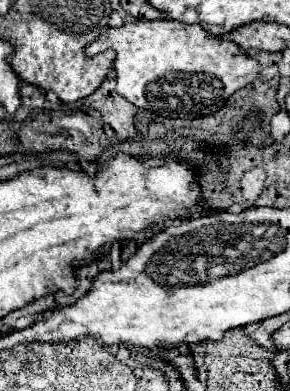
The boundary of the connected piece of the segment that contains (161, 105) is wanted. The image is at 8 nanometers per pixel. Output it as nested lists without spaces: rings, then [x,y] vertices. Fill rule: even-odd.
[[[134,20],[126,22],[118,28],[108,28],[100,38],[96,38],[88,48],[84,48],[86,56],[94,56],[112,48],[116,52],[116,88],[122,98],[132,102],[134,106],[148,110],[158,116],[168,118],[200,118],[208,116],[224,106],[224,102],[246,84],[254,82],[260,72],[260,64],[250,58],[248,54],[242,54],[240,48],[222,36],[212,36],[204,32],[198,24],[184,24],[174,20]]]

